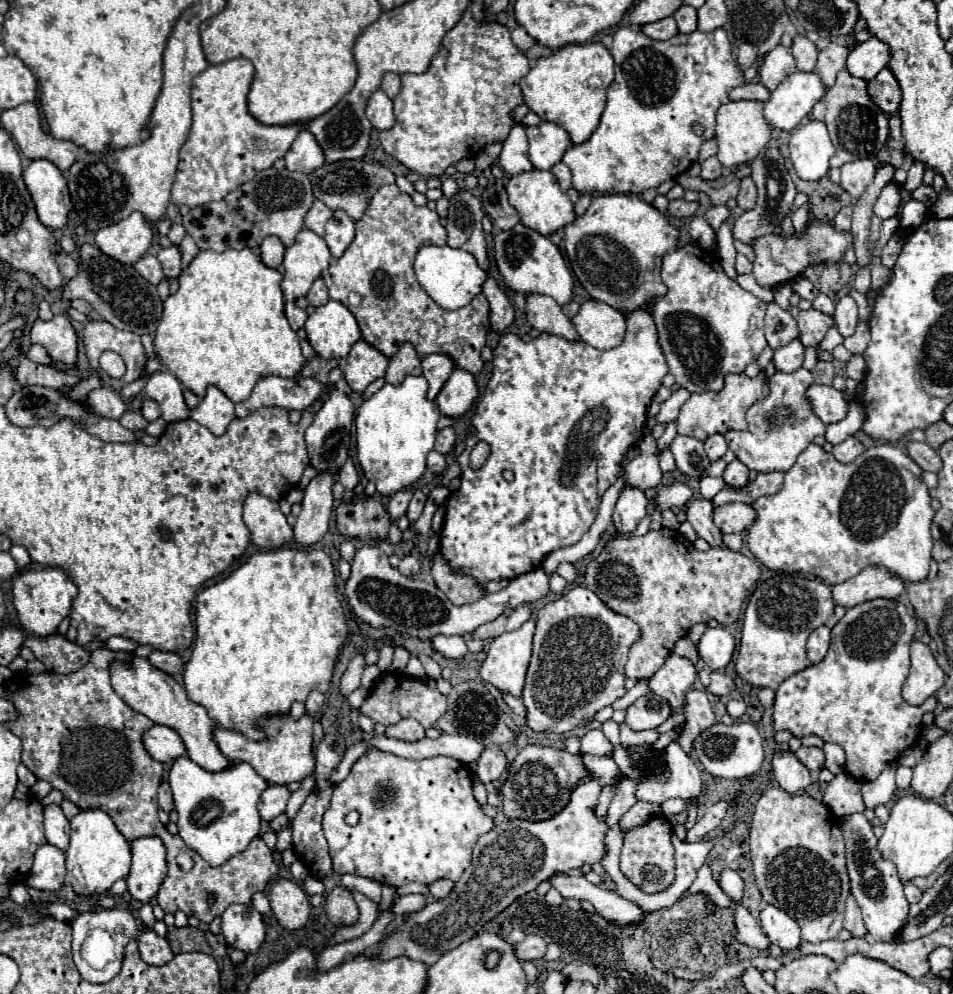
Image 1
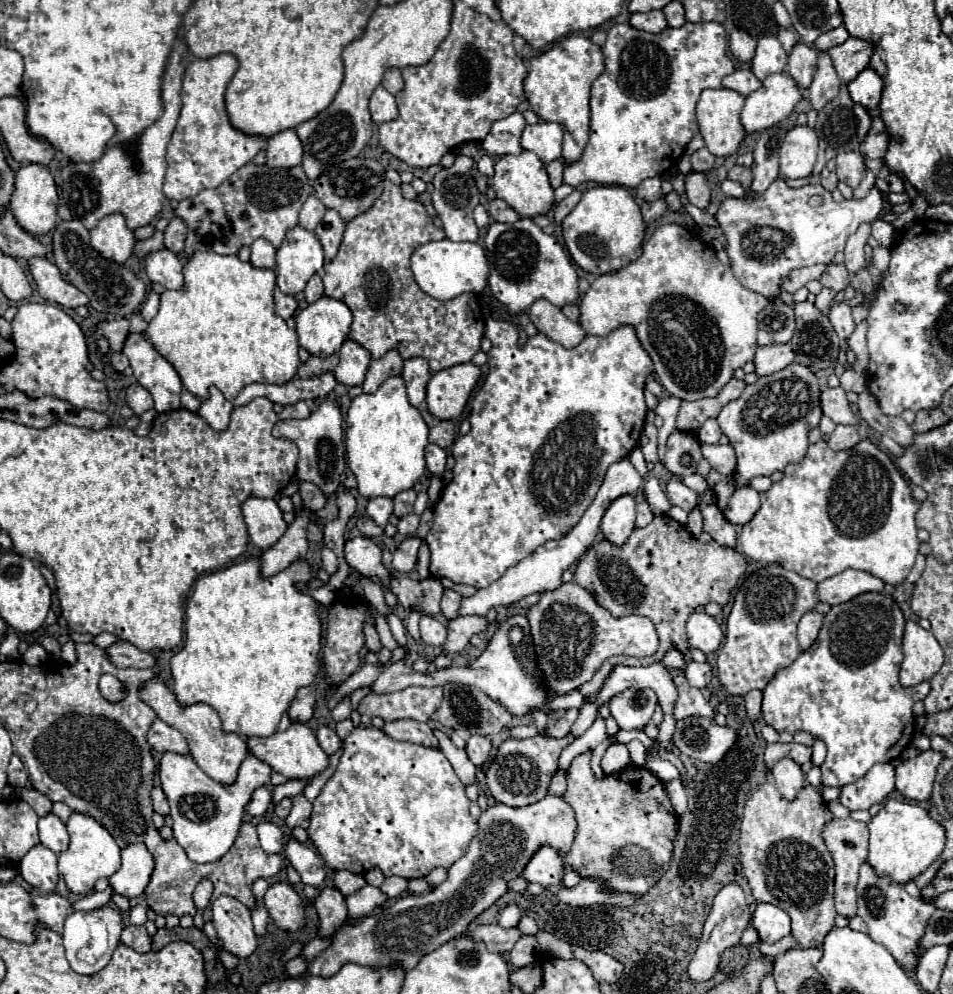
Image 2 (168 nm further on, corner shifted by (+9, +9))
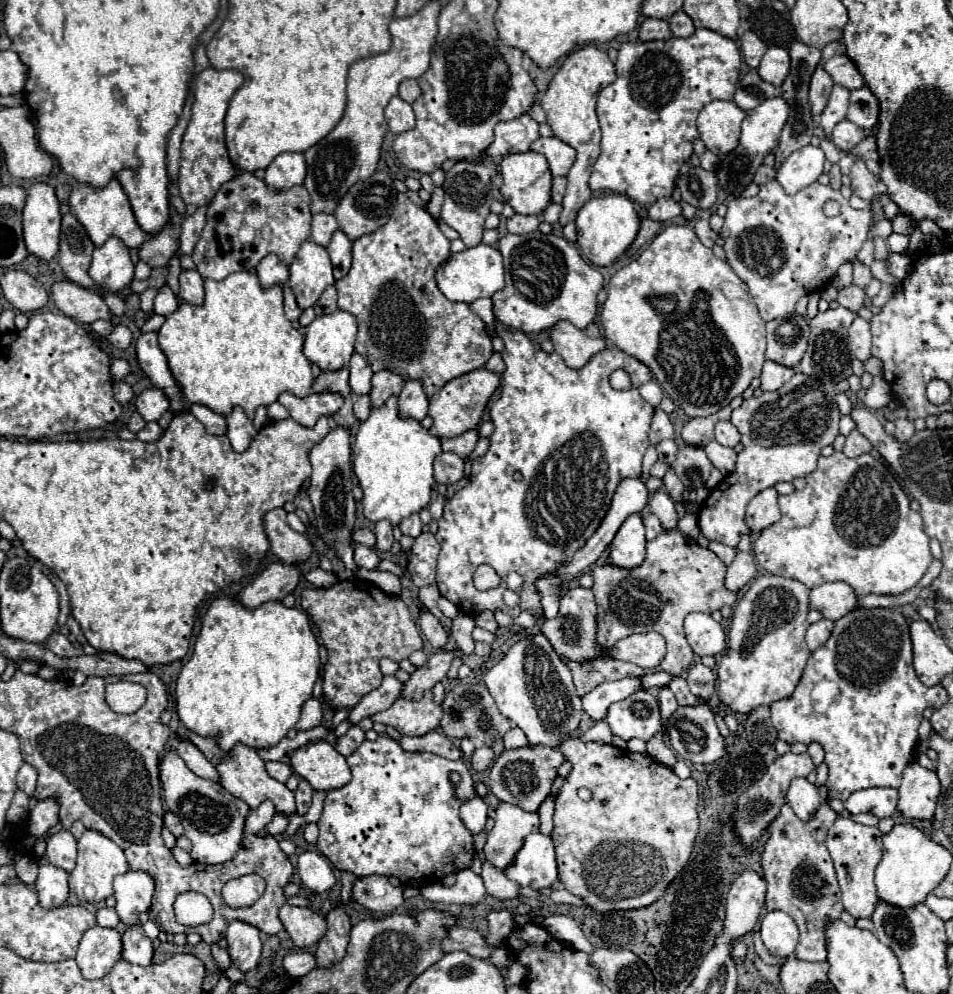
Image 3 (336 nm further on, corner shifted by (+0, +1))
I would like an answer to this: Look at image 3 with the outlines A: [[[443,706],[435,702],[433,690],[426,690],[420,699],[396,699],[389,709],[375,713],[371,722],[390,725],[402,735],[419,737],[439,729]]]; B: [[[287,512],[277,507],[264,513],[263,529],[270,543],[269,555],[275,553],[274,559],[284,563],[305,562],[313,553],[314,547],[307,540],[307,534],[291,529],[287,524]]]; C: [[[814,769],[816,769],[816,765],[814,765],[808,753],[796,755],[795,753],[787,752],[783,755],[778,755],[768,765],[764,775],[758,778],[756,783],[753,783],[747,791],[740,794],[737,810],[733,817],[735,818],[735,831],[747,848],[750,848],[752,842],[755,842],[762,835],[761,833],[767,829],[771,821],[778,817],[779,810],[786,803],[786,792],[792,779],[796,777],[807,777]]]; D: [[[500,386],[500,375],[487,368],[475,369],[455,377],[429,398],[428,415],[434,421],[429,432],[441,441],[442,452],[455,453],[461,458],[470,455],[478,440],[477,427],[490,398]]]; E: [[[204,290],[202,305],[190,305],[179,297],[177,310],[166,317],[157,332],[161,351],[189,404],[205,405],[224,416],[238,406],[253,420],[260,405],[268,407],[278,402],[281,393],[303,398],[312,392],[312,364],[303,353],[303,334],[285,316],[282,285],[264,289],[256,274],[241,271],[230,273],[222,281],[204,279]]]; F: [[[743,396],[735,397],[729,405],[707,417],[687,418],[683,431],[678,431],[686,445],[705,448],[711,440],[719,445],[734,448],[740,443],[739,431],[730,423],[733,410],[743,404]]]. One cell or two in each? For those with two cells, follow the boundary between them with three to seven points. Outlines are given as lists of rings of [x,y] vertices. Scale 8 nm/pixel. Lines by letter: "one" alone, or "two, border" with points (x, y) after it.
A: one
B: one
C: one
D: two, border (476, 428), (465, 430), (455, 436), (445, 436), (440, 440)
E: one
F: two, border (729, 420), (720, 420), (714, 426), (714, 439)

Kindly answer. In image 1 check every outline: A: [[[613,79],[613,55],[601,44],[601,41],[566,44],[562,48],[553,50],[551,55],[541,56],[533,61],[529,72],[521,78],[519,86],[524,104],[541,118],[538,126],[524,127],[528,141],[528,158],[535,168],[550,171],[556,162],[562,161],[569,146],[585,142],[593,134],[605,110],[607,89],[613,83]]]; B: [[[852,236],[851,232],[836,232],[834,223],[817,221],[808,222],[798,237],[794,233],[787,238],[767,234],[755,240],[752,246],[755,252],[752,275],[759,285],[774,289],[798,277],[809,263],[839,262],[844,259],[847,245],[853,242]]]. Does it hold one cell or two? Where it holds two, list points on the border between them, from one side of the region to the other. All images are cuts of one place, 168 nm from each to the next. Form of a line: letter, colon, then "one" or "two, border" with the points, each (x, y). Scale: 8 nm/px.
A: two, border (541, 120), (547, 119), (560, 125), (568, 133), (572, 143)
B: one

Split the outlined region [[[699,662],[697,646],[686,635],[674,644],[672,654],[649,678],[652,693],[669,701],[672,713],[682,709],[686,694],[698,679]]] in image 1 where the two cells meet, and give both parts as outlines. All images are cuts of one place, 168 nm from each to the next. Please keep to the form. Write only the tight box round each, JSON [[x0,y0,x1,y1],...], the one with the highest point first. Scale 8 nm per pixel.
[[672,635,701,664],[649,653,699,713]]

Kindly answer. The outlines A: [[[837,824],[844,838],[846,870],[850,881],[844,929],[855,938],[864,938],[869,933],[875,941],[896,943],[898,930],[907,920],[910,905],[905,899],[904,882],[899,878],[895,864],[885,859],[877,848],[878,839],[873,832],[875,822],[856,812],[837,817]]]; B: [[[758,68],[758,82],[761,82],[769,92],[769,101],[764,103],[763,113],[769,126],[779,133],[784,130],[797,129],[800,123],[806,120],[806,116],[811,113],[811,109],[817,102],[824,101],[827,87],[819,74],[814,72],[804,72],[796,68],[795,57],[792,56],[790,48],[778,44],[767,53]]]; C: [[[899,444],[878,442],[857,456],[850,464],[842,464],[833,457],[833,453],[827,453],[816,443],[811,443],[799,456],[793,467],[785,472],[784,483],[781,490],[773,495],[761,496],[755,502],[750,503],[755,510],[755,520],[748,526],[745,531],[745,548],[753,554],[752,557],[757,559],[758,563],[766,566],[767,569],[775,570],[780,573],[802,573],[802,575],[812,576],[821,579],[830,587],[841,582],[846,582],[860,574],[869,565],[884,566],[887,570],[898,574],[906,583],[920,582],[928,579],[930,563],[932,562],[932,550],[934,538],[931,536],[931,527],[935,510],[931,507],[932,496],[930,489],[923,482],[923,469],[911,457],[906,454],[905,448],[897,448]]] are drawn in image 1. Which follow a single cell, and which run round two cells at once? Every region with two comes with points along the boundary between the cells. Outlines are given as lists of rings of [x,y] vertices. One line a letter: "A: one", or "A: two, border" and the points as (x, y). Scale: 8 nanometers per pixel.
A: two, border (851, 894), (859, 908), (864, 928), (867, 932)
B: two, border (797, 69), (789, 73), (772, 92)
C: one

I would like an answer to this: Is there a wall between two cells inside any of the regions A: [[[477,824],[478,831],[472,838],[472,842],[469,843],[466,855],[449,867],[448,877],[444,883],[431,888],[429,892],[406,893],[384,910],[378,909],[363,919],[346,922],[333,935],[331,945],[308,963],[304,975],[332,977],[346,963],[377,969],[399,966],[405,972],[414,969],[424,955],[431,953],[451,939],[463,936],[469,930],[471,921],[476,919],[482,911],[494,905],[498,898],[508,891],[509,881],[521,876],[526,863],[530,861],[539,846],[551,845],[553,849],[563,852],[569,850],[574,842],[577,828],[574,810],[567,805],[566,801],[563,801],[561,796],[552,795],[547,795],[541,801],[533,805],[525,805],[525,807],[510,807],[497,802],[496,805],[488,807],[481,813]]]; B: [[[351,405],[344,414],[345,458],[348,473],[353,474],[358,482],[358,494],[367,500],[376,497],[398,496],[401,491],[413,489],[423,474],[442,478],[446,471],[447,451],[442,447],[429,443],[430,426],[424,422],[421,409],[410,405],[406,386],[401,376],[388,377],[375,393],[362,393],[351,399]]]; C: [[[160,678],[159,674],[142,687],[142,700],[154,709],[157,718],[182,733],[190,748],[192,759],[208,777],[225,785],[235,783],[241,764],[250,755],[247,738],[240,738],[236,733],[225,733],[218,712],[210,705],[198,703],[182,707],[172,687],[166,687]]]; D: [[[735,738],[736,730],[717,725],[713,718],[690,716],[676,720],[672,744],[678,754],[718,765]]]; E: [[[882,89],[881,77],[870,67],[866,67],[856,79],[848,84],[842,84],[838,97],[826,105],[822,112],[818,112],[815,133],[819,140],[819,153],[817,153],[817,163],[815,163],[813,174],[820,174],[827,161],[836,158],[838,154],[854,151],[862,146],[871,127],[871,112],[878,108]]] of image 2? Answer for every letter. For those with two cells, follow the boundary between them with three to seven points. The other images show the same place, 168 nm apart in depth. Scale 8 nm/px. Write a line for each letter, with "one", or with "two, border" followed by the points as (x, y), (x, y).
A: one
B: two, border (429, 444), (424, 449), (427, 472)
C: one
D: one
E: two, border (847, 84), (846, 93), (850, 98), (870, 112)

